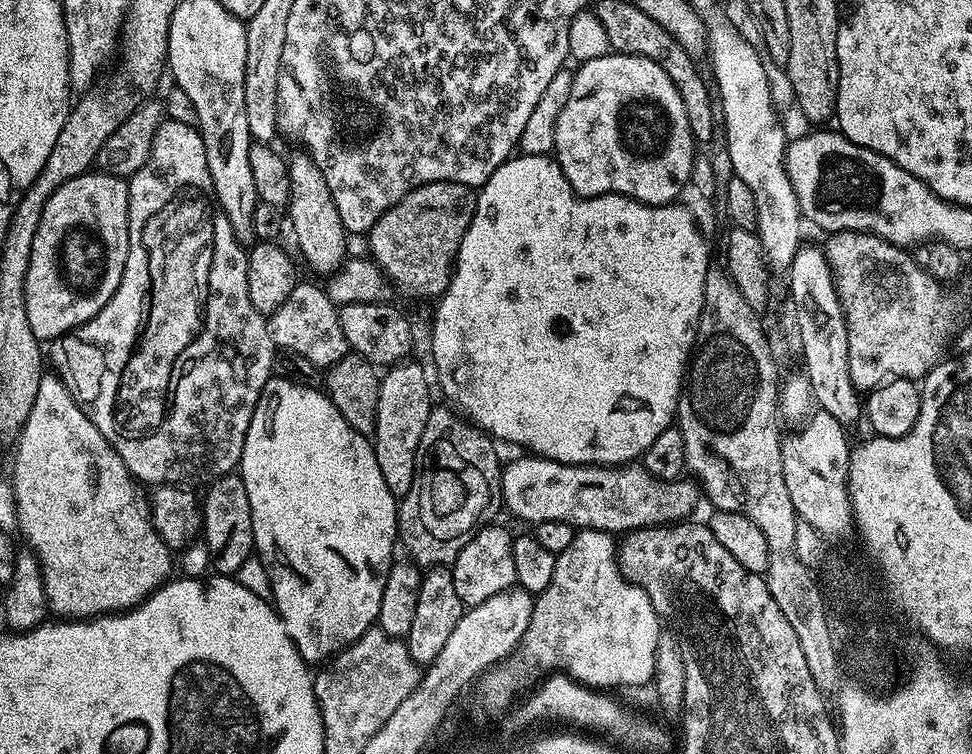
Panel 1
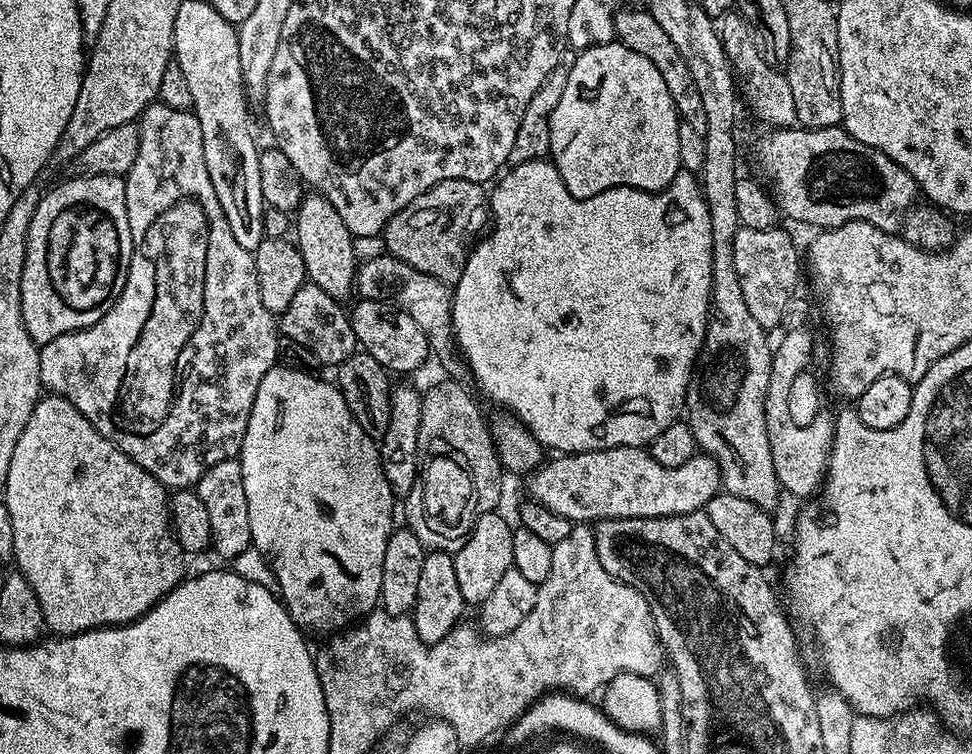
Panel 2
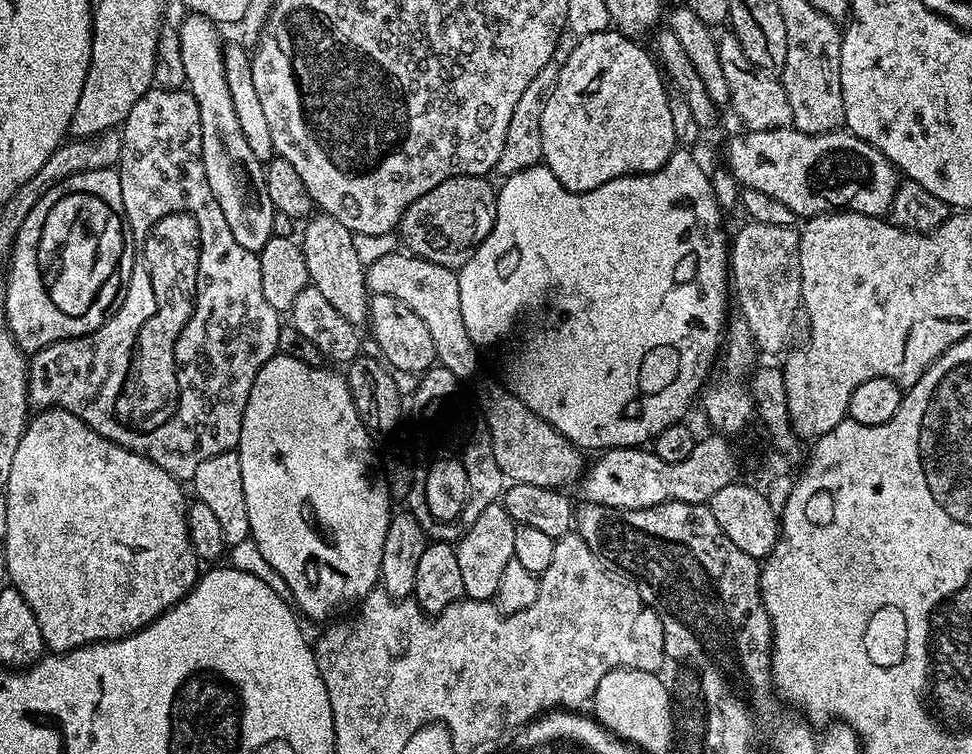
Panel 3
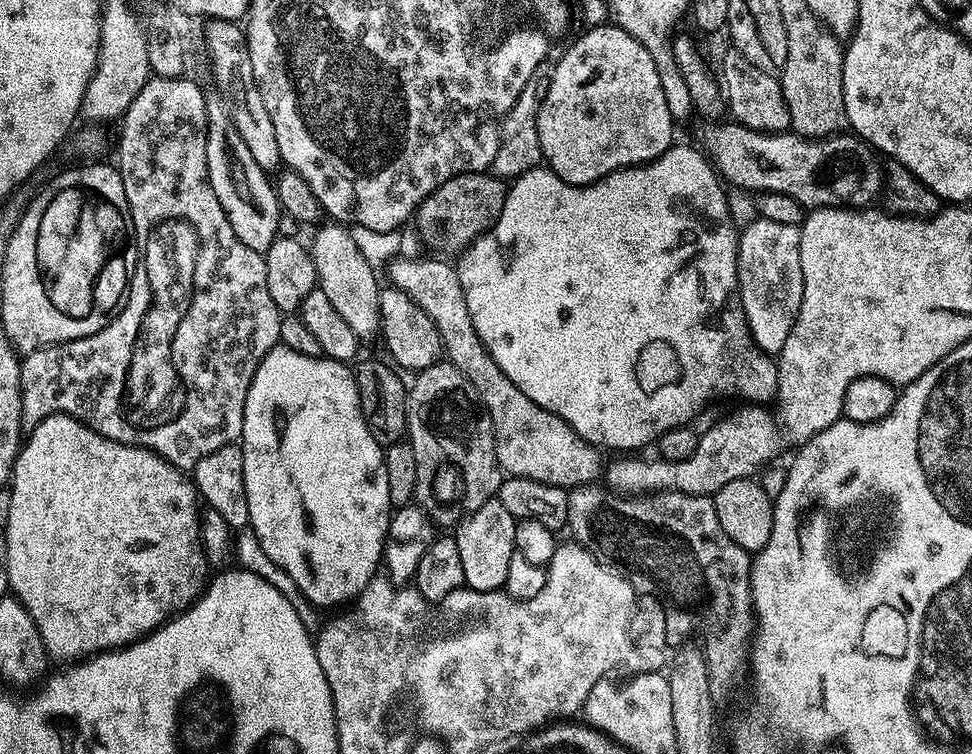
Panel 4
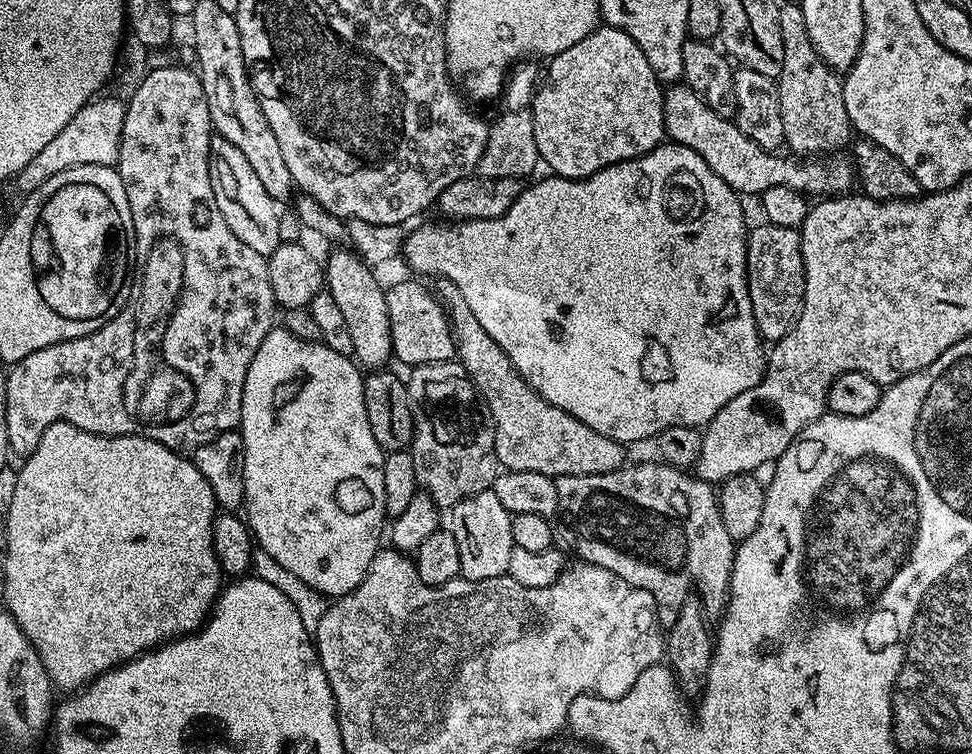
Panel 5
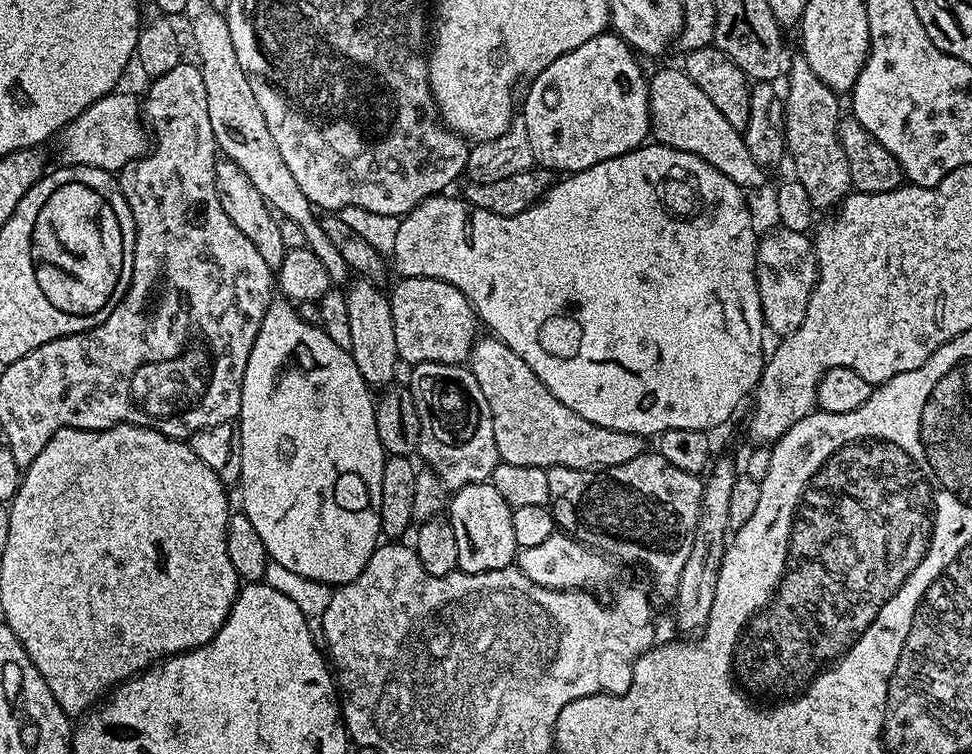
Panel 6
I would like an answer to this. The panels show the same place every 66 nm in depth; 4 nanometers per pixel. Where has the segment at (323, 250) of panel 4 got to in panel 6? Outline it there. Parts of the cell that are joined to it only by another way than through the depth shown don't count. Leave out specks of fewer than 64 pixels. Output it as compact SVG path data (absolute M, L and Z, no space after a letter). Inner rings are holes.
M367 278L353 279L351 283L347 285L346 311L350 314L350 351L352 353L352 357L354 358L354 366L358 366L358 374L362 374L362 378L368 383L369 386L377 386L376 384L384 384L380 386L388 386L391 385L393 381L395 381L392 379L394 379L396 376L396 364L398 365L400 355L398 354L398 346L394 342L394 318L392 317L392 301L387 295L385 295L385 293L383 296L383 294L380 293L376 287L377 285Z

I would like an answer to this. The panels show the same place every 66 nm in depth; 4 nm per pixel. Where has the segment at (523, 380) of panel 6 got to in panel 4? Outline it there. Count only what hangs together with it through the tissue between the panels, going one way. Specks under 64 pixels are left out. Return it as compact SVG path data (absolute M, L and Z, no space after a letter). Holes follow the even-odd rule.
M397 258L387 265L386 271L392 275L391 283L426 310L440 335L447 363L453 364L472 383L472 389L490 414L501 473L546 482L565 490L597 483L606 468L606 460L600 457L603 456L601 449L583 440L565 420L526 398L526 394L506 378L474 330L470 310L466 310L459 271L444 260L404 259Z

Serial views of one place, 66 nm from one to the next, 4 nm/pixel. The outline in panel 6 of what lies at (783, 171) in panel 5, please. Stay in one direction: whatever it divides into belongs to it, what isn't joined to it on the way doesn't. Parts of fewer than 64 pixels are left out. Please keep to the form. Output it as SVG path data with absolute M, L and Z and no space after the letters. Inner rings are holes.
M679 67L660 68L653 76L651 73L648 109L652 115L650 132L655 143L702 158L745 190L763 186L766 168L759 165L746 148L741 129L730 126L730 122L722 118L722 110L718 110L718 106L714 106L714 102L710 102L710 98L706 98L706 94L702 94L702 90L698 90L696 83Z

